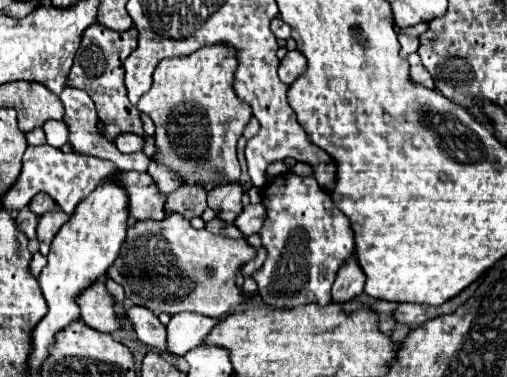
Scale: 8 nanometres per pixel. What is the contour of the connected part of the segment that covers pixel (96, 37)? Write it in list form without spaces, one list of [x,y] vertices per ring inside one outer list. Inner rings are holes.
[[[93,25],[85,29],[81,47],[75,55],[73,67],[69,71],[69,79],[67,79],[67,87],[75,87],[75,89],[83,89],[95,103],[97,113],[99,113],[99,121],[103,123],[103,135],[109,141],[115,141],[117,135],[121,133],[135,133],[139,137],[143,137],[143,153],[147,157],[151,157],[153,153],[157,153],[157,147],[153,143],[153,137],[147,137],[143,133],[141,127],[141,119],[139,119],[139,109],[135,105],[129,103],[127,99],[127,89],[125,89],[125,69],[123,69],[123,61],[127,59],[127,55],[131,55],[137,47],[137,29],[131,27],[123,33],[111,31],[103,25]]]

